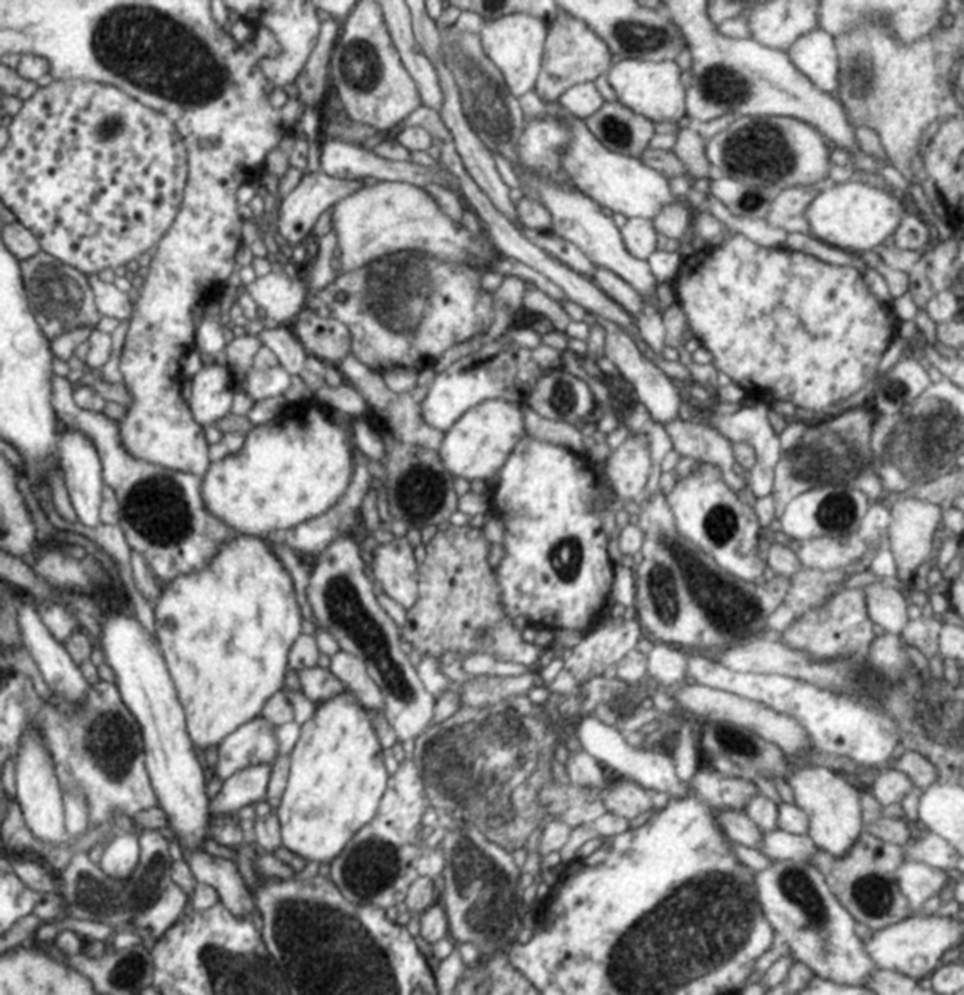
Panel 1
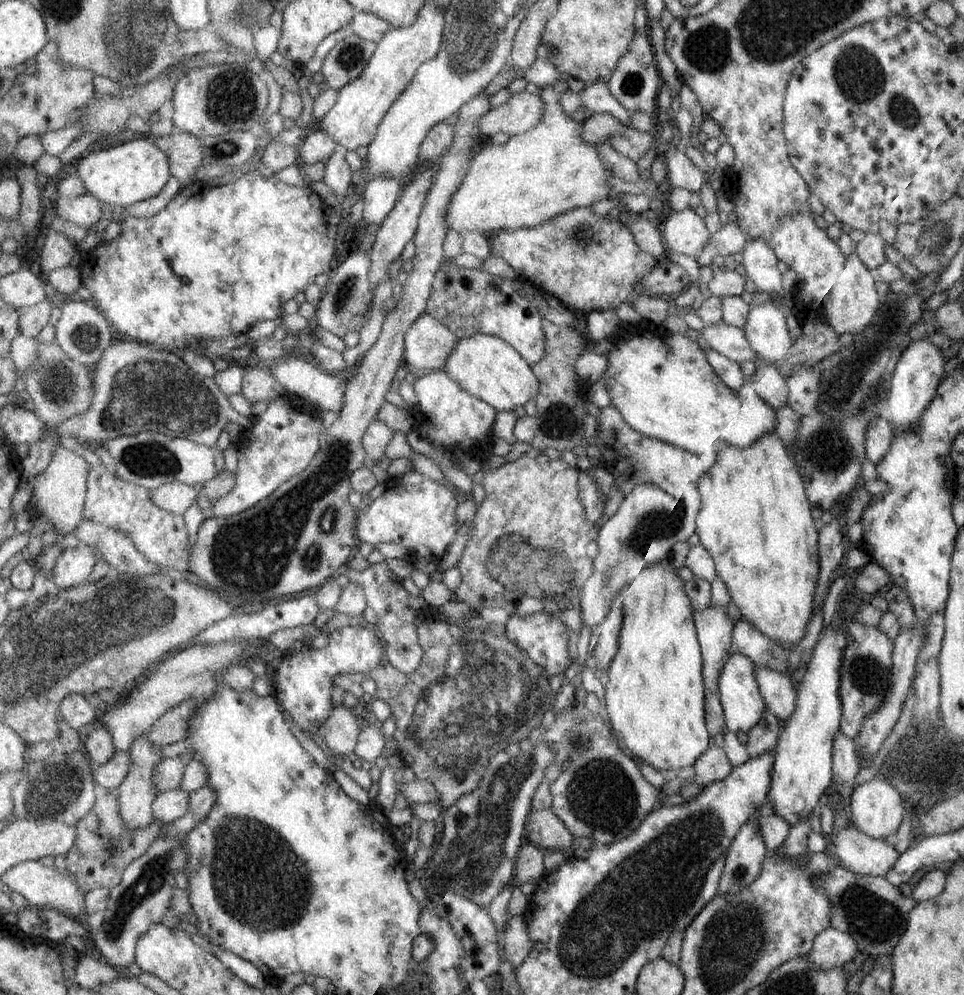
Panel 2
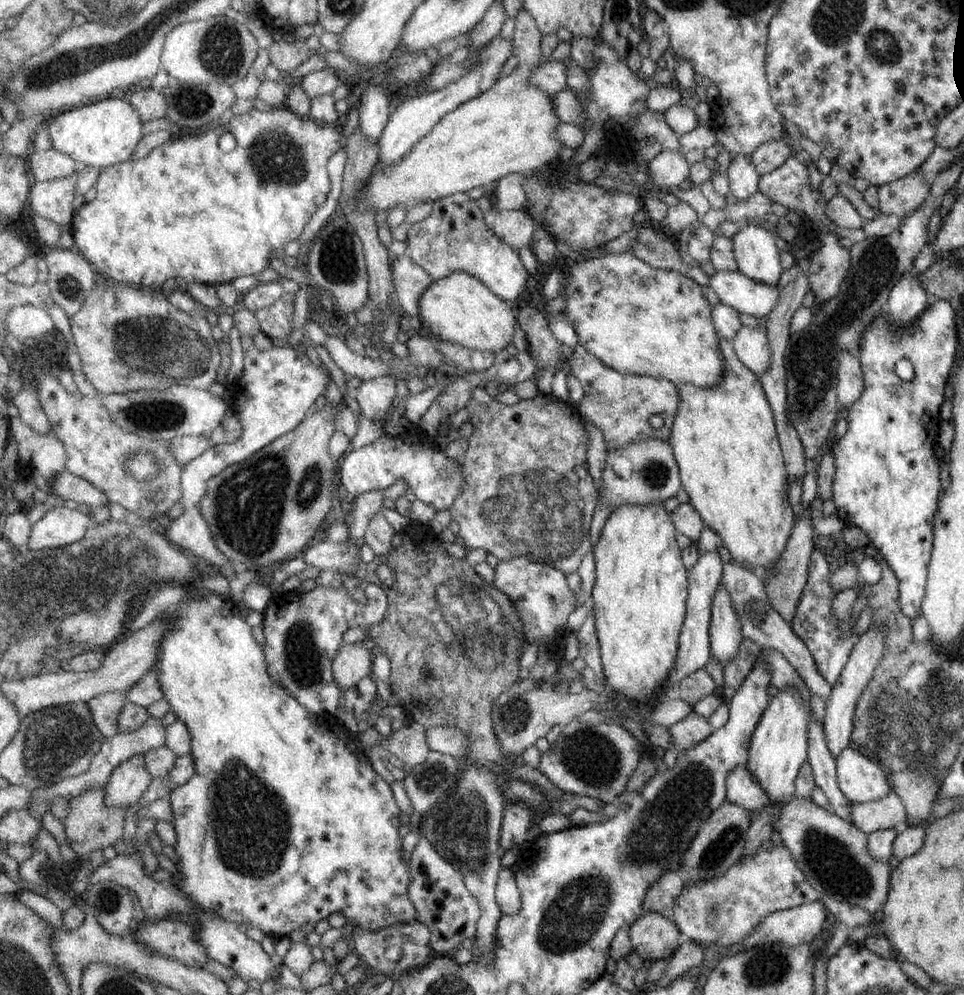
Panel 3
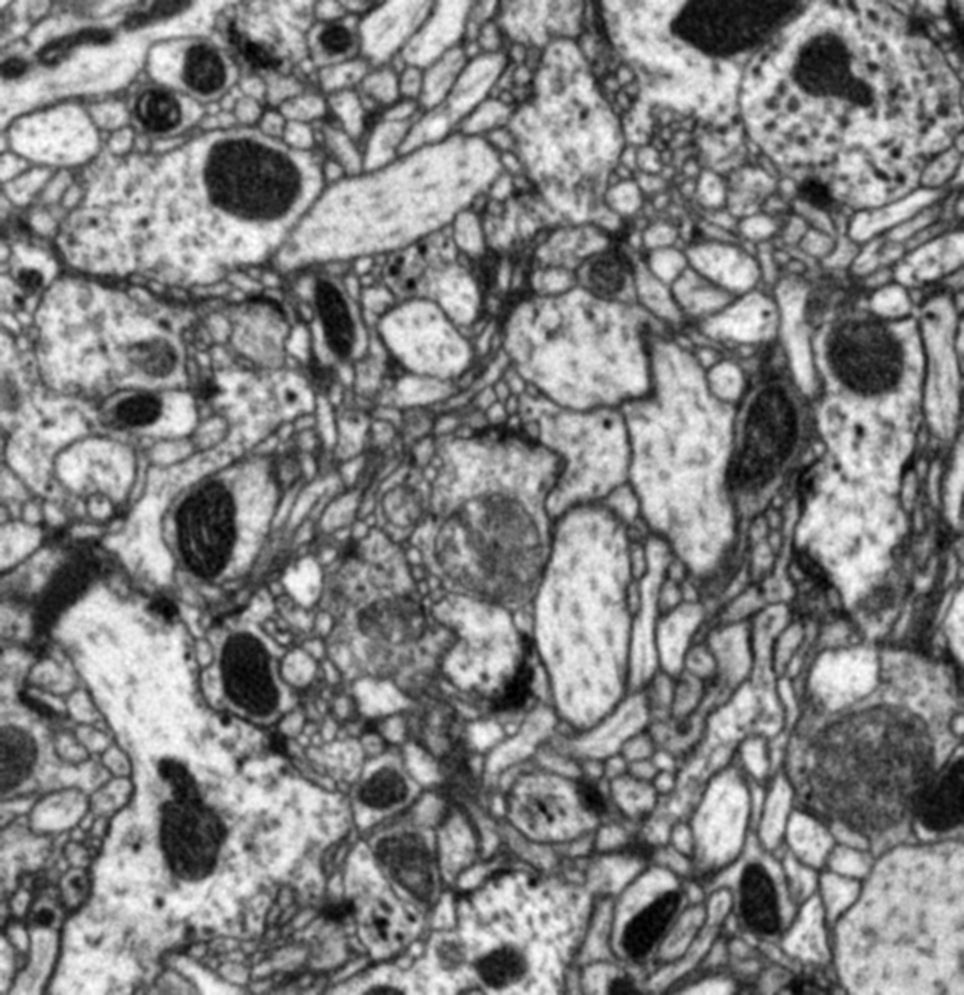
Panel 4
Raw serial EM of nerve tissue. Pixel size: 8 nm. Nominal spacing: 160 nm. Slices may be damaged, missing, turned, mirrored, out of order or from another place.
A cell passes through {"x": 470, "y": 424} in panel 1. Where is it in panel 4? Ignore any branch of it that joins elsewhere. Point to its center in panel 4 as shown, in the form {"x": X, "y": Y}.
{"x": 419, "y": 334}

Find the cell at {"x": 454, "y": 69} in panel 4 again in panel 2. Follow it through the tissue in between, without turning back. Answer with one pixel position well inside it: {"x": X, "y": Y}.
{"x": 527, "y": 38}

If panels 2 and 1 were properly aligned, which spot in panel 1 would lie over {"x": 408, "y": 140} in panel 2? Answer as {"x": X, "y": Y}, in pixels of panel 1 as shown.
{"x": 559, "y": 203}

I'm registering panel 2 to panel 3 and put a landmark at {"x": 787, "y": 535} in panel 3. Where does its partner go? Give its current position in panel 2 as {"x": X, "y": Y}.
{"x": 803, "y": 577}

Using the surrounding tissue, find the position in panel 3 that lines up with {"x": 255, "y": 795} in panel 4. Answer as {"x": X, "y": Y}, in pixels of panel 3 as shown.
{"x": 312, "y": 783}

